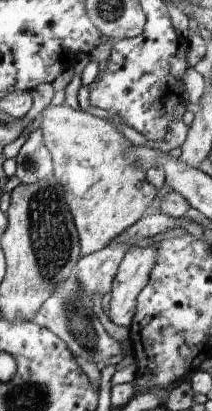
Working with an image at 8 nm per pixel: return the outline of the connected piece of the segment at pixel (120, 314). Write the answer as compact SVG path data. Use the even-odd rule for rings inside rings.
M156 242L145 249L133 245L123 257L112 284L111 299L106 302L107 315L115 325L129 326L132 323L137 297L150 282L149 273L155 266L159 244Z

